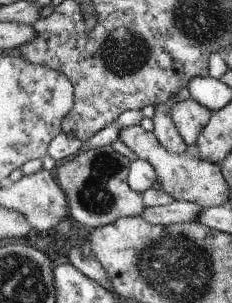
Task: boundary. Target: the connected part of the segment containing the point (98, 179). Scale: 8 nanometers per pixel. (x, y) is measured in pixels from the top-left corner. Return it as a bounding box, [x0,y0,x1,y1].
[54,144,147,228]

